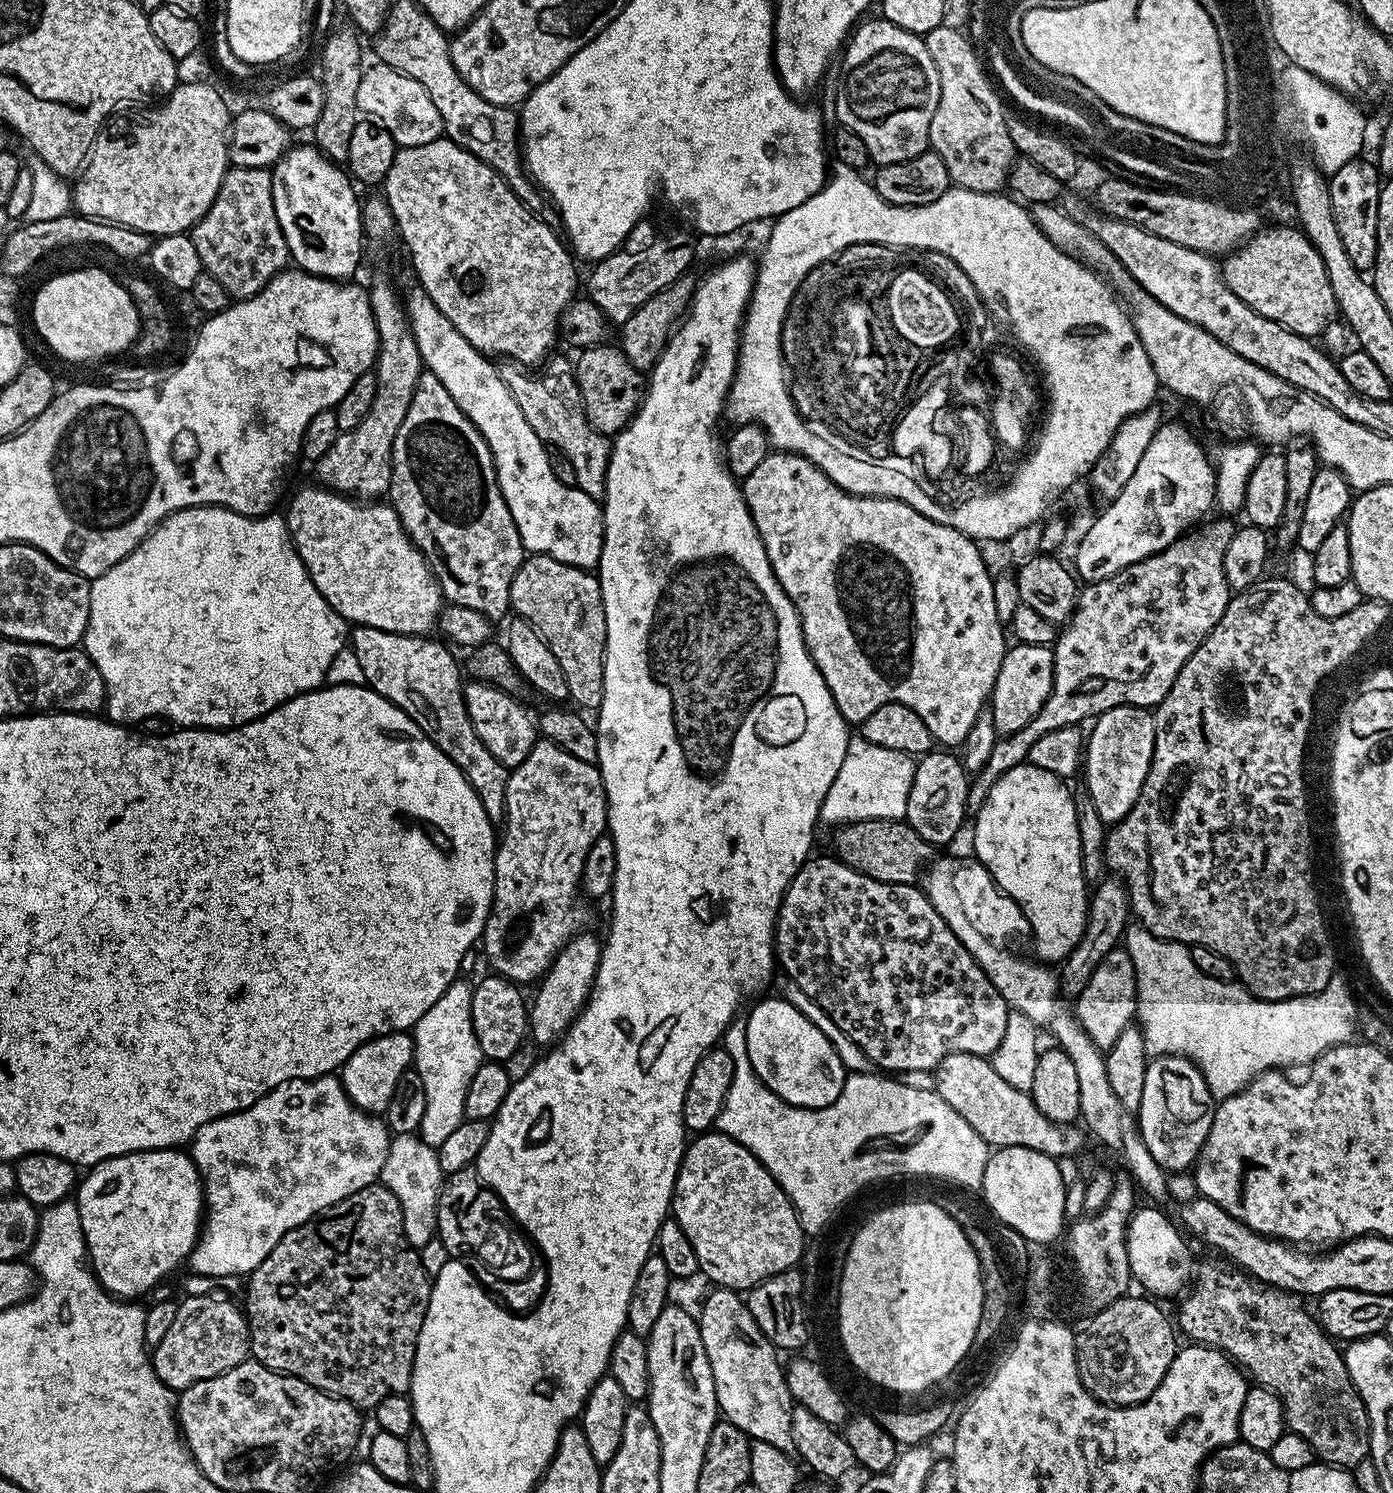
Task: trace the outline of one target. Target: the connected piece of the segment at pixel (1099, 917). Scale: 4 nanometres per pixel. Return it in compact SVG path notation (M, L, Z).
M1115 874L1105 875L1104 879L1091 889L1088 902L1088 925L1084 927L1078 946L1074 946L1074 950L1059 965L1061 997L1075 998L1082 994L1082 990L1086 990L1086 982L1094 978L1094 970L1102 966L1106 954L1110 954L1123 941L1131 916L1132 904L1128 900L1128 888L1124 885L1124 881Z

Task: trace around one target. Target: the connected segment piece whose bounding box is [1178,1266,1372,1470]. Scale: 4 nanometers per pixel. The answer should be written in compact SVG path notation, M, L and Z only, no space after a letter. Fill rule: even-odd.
M1226 1267L1204 1268L1195 1273L1190 1291L1179 1301L1179 1331L1184 1331L1189 1341L1206 1344L1227 1354L1257 1385L1269 1384L1284 1403L1287 1431L1304 1438L1313 1448L1317 1461L1351 1470L1358 1462L1369 1459L1372 1427L1368 1411L1350 1378L1337 1341L1325 1333L1313 1313L1311 1316L1306 1309L1300 1308L1301 1301L1293 1293L1267 1287L1235 1267Z

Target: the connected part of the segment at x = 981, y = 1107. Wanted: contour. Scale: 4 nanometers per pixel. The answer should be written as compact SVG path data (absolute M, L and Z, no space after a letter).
M950 1054L942 1058L934 1070L934 1091L946 1106L950 1106L950 1110L966 1118L972 1129L993 1149L1022 1146L1059 1158L1076 1156L1085 1147L1085 1133L1079 1127L1063 1128L1050 1122L1027 1091L1015 1089L997 1073L991 1059L974 1054Z

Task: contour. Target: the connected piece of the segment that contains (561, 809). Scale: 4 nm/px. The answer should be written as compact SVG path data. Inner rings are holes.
M537 739L530 754L526 754L526 762L509 771L502 825L504 837L501 840L499 837L494 852L496 881L492 909L488 911L482 937L484 952L492 963L491 971L495 975L505 976L517 986L525 986L531 980L539 981L564 944L576 935L577 925L572 924L564 924L556 932L556 919L583 914L584 908L578 895L582 866L590 846L605 831L607 822L608 799L599 767L582 762L582 758L574 758L574 754L566 754L566 750L562 750L553 740Z

